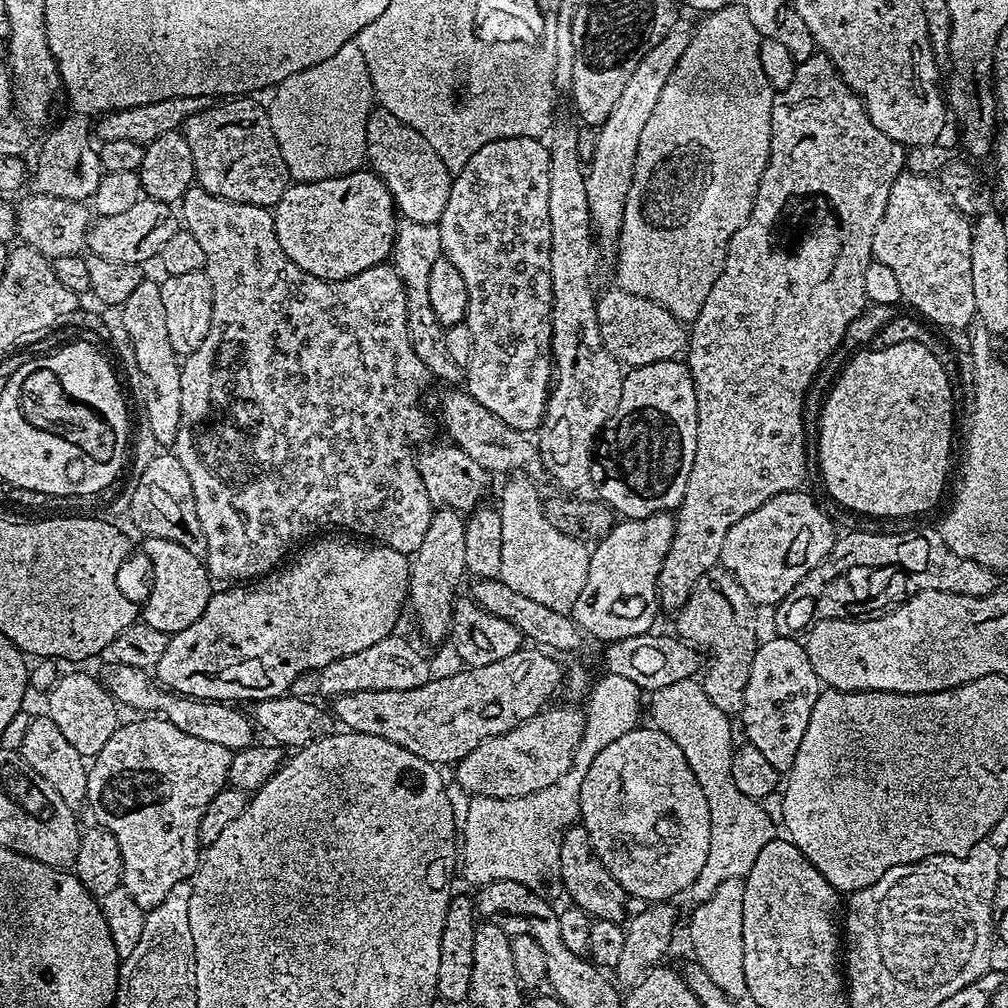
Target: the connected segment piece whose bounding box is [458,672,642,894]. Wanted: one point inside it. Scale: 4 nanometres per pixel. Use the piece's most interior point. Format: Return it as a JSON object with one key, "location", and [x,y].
{"location":[518,840]}

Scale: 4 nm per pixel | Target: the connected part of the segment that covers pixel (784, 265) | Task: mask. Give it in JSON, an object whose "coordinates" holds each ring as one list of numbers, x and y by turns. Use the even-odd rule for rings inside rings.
{"coordinates":[[817,54,810,57,809,60,799,61,795,65,796,73,792,76,792,81,785,86,784,89,777,91,772,97,772,137,770,138,770,154,766,162,766,170,762,174,762,178,758,182,758,194,754,198,754,206,750,210,750,214,746,218,746,222,734,234,734,238,730,238,728,249,726,250,726,258,722,270,718,274,718,278,714,282,714,286,710,286,710,294,706,294,706,302,702,302,702,310,696,315,696,319,691,321,690,331,688,334,688,342,686,345,686,363,688,372,692,375,694,382,694,390,696,391,696,413,698,414,698,442,694,450,694,466,690,470,690,482,686,482,686,494,684,501,680,503,678,511,675,513,676,533,670,542,670,550,666,554,666,558,662,562,662,570,658,578,658,590,660,591,660,608,672,608,671,610,679,610,686,602,686,598,690,594,690,590,694,586,694,582,698,578,702,578,702,574,706,574,706,570,717,567,720,564,720,555,722,554,722,541,726,539,726,530,730,530,730,526,734,526,734,522,738,522,738,518,746,518,746,514,750,514,750,510,758,510,758,506,762,506,770,498,774,498,778,494,786,494,787,492,795,492,801,487,800,484,804,480,804,475,808,472,808,452,810,456,810,448,804,445,804,395,808,392,808,387,816,380,816,375,820,372,820,367,824,364,824,359,844,344,844,335,847,327,850,326,854,318,858,318,864,309,869,306,866,298,866,266,870,266,874,259,872,255,872,243,874,242,874,230,878,230,878,224,882,222,882,216,886,214,886,202,890,198,890,186,894,186,894,180,898,178,901,172,906,168,906,149,904,145,894,142,894,138,890,138,886,134,882,134,882,130,878,130,878,126,874,126,874,122,868,117,868,111,864,109,864,101,860,99,860,95,849,86,845,80,840,77,840,72,835,66,828,61,827,56]]}

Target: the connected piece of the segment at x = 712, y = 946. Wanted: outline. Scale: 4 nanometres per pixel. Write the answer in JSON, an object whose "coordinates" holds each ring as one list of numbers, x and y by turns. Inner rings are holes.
{"coordinates":[[738,877,730,878,728,881,722,881,714,894,701,904,692,908,692,917,688,920,688,936,692,939,692,952,695,963,702,966,702,970,706,970,706,974,710,974,711,981,714,986,718,986,718,990,722,990,722,994,726,994,729,999,737,1002,743,1001,747,997,746,990,746,974,742,971,742,894,744,893,744,881]]}

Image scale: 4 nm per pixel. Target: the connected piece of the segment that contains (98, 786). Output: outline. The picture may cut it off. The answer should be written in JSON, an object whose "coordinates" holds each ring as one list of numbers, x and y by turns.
{"coordinates":[[163,718,132,719,136,720,130,721,129,724,128,721,121,723,120,727,114,730,114,734,110,734,110,742,106,742,106,746,102,746,102,750,91,761,88,770,88,804,93,814,96,815,95,823,110,834,114,834,114,839,118,842,118,850,122,850,121,885,128,891,130,898,138,902,138,906,147,910,158,906,158,902,162,902,162,898,166,898,170,894,170,889,178,886,178,882,196,875,196,869,199,868,202,859,198,826,202,822,202,814,206,814,206,806,210,806,211,800,214,799,214,794,221,792,228,784,228,771,233,749,222,746,218,742,206,742,202,738,194,738,194,734,186,734,183,730,178,730,178,726,174,726,169,720]]}

